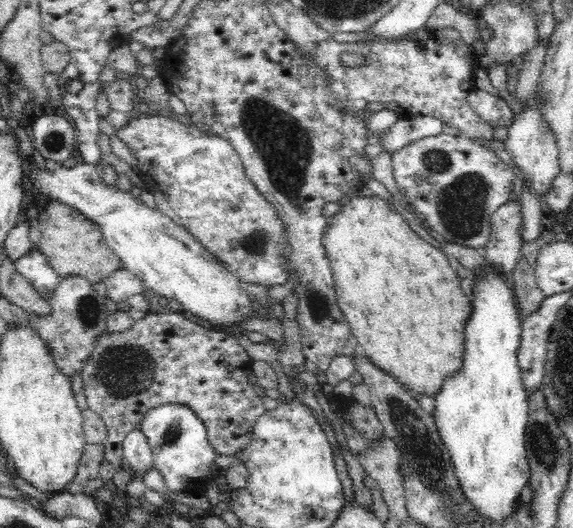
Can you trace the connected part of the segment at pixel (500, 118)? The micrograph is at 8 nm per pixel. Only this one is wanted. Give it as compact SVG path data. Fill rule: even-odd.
M474 86L469 91L467 100L480 119L493 129L509 128L514 123L515 115L508 103L500 96L494 96Z

